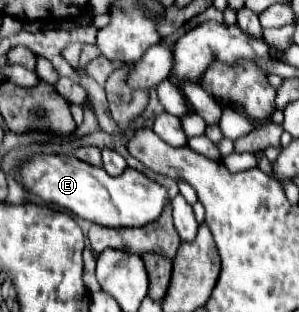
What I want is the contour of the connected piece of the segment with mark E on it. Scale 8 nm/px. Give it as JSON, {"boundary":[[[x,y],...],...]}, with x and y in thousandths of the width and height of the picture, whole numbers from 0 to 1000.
{"boundary":[[[134,494],[67,538],[74,577],[100,615],[147,647],[174,647],[234,673],[247,692],[355,724],[355,731],[462,731],[488,724],[542,686],[569,647],[562,609],[488,571],[448,538],[421,538],[401,564],[361,564],[348,538],[314,538],[247,500]]]}

